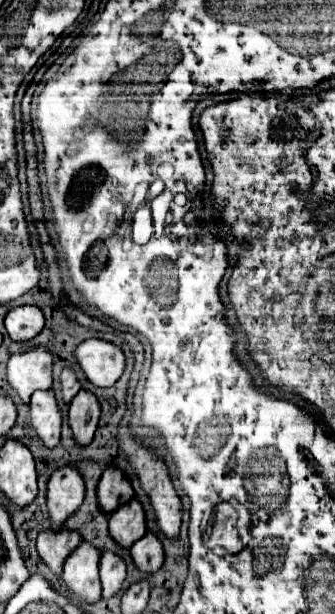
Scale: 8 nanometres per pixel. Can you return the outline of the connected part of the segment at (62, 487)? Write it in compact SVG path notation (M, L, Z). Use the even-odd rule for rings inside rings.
M61 466L51 474L47 482L47 506L53 530L59 530L63 522L81 506L83 496L85 482L75 466Z

